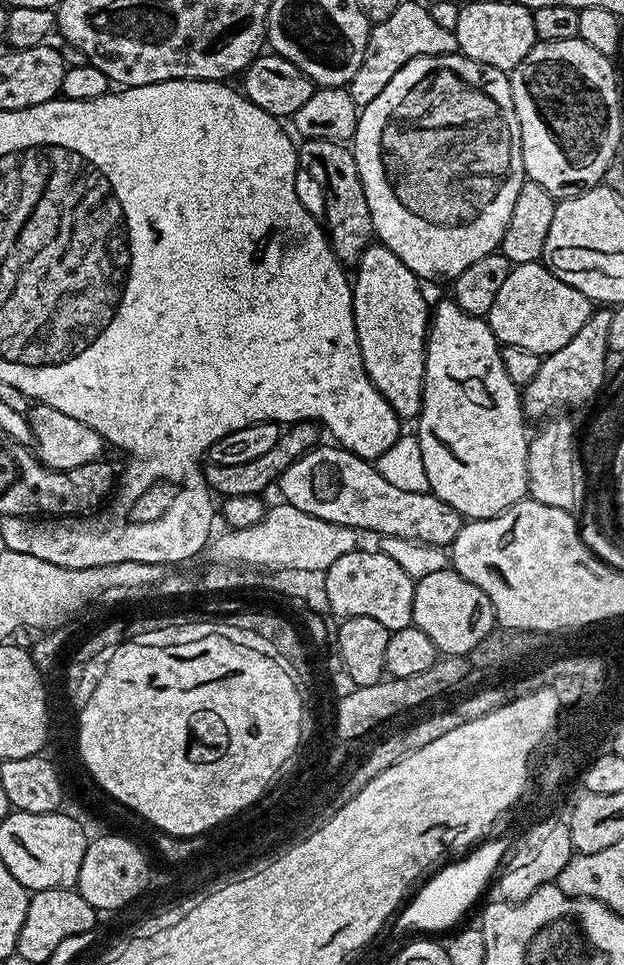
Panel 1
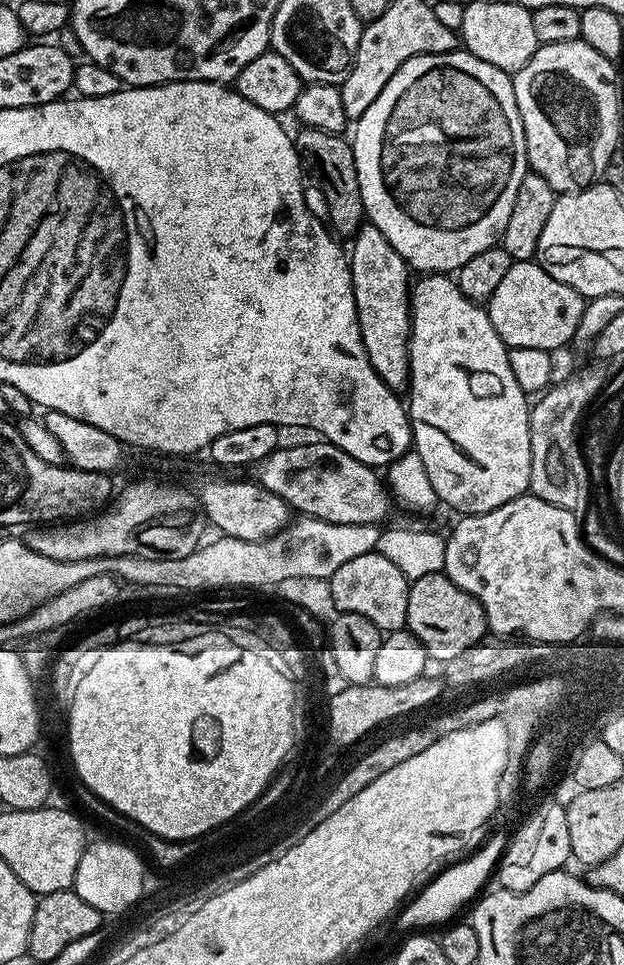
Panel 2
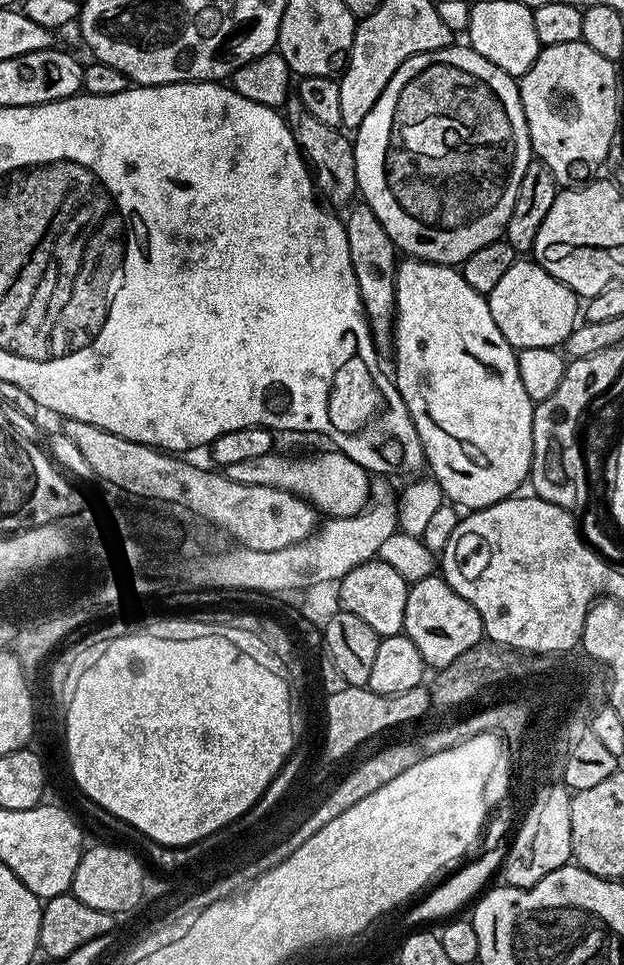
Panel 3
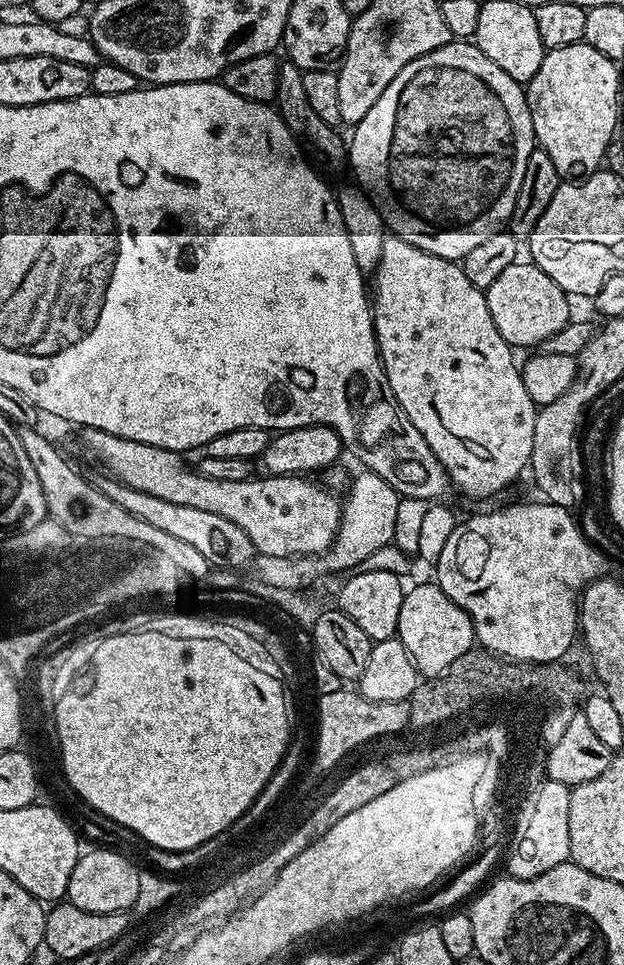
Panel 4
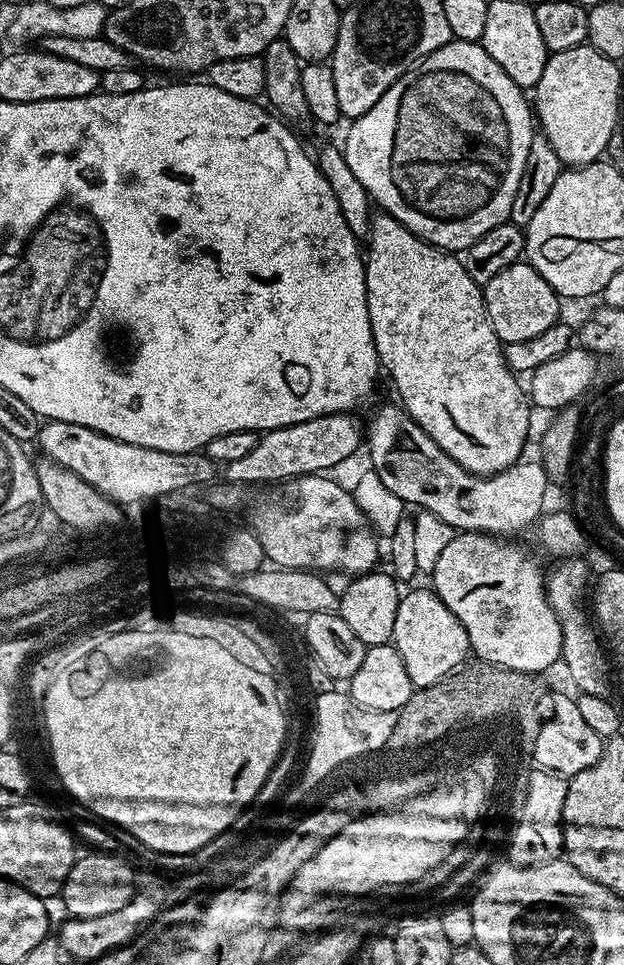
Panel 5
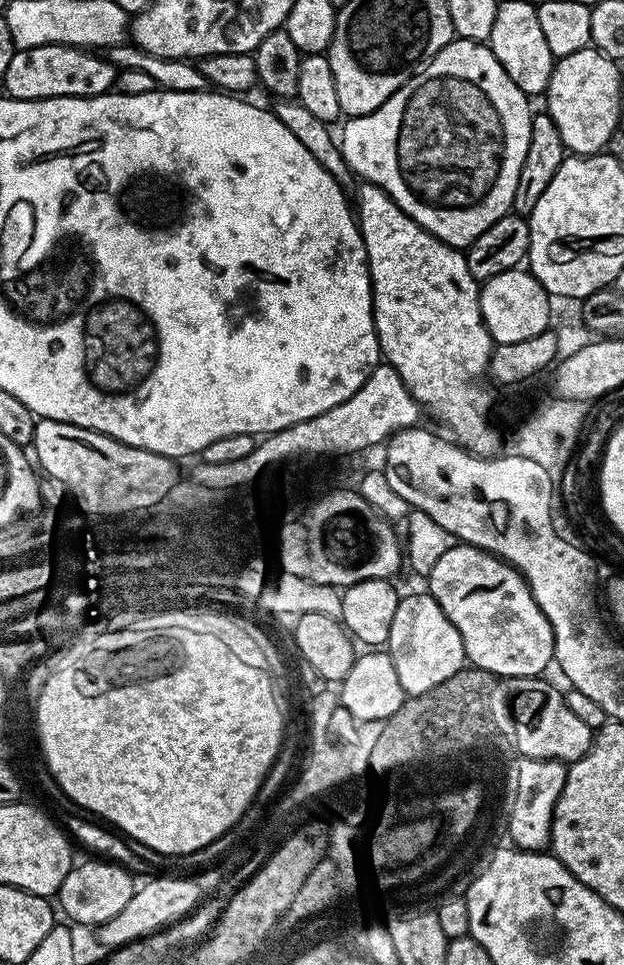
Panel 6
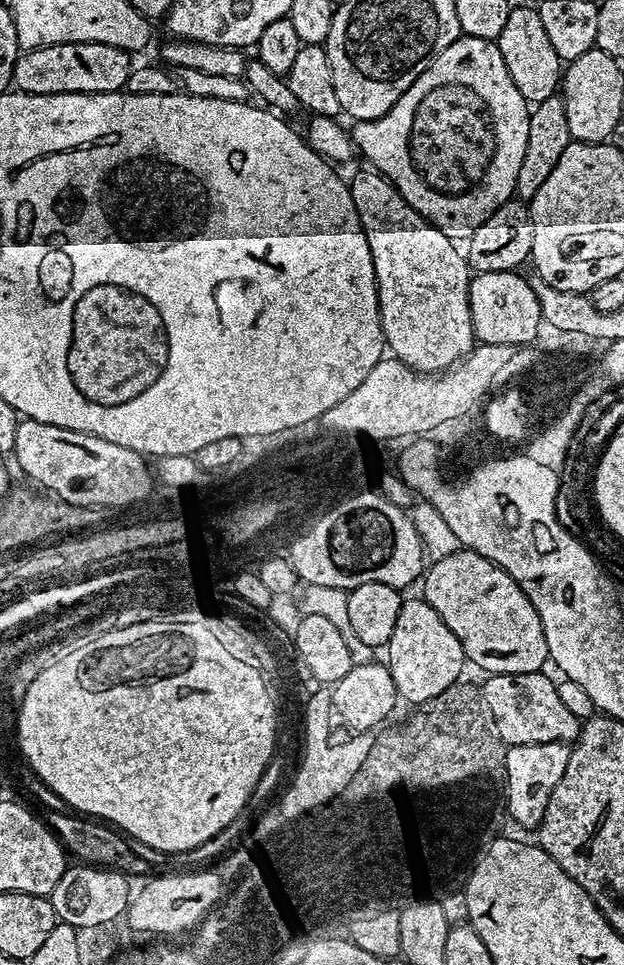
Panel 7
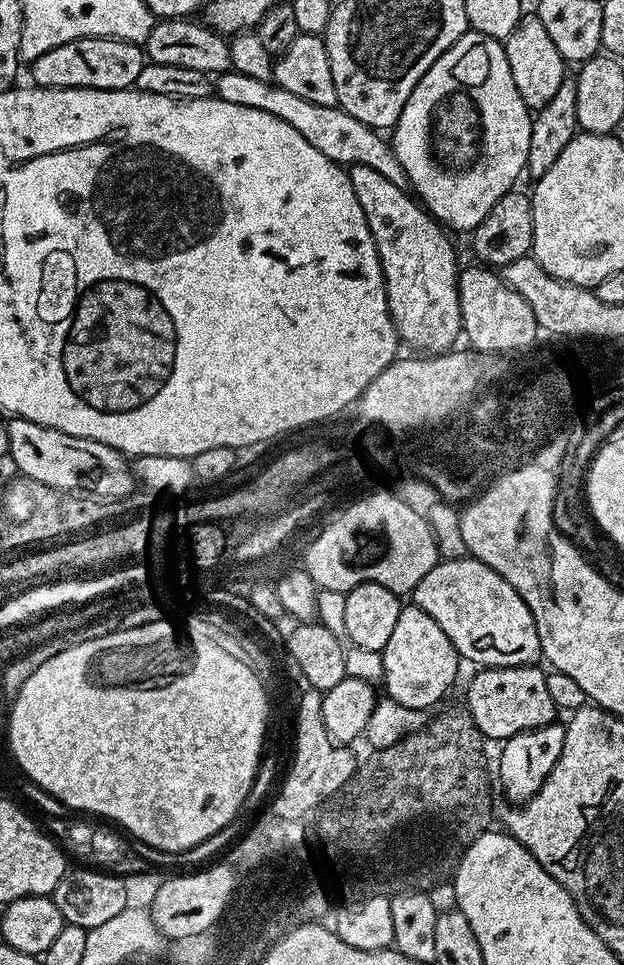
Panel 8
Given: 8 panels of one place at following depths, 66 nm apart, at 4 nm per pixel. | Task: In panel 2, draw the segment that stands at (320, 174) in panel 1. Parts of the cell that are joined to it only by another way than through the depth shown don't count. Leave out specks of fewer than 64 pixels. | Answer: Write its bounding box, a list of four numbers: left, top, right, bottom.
[294,127,366,238]

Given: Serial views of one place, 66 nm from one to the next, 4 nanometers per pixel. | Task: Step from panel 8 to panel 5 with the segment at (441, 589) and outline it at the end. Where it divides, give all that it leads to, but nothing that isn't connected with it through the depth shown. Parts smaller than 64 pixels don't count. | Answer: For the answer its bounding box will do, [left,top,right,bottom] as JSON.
[430,532,563,672]

